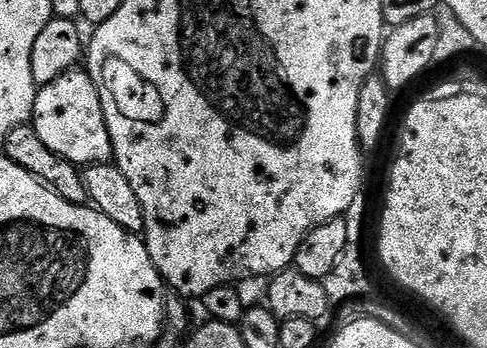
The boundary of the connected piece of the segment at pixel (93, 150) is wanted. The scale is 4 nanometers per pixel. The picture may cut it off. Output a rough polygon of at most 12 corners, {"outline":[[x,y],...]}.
{"outline":[[83,68],[39,86],[30,122],[77,167],[113,160]]}

